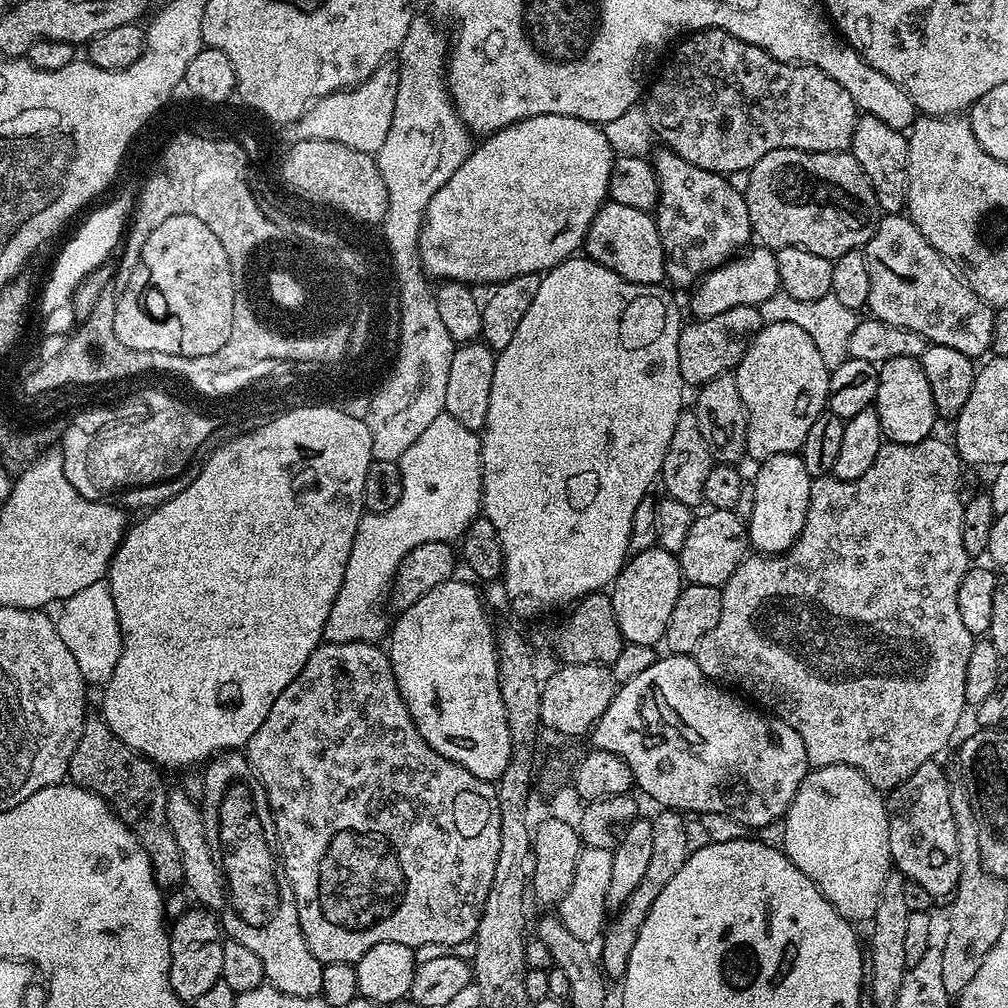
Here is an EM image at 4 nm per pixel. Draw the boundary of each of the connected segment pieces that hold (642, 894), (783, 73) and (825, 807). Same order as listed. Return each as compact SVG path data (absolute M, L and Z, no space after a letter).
M660 810L657 816L651 817L652 829L654 830L654 854L650 854L650 866L646 866L646 874L642 877L642 882L638 882L638 887L634 894L615 913L616 921L609 923L603 929L602 939L599 941L598 963L605 977L622 978L626 974L626 966L630 962L630 950L634 950L634 942L638 938L638 930L642 922L646 922L646 914L650 914L650 906L654 906L654 898L662 894L662 886L682 870L690 851L688 845L688 828L684 825L684 820L679 811Z
M705 28L699 32L685 35L671 49L672 57L664 64L664 69L656 76L656 81L649 83L646 88L646 95L642 100L642 110L648 115L648 121L653 133L662 139L663 147L677 152L686 162L690 162L694 167L701 168L707 172L718 172L721 174L731 174L734 172L747 172L770 150L782 150L783 148L797 148L803 152L846 152L851 149L854 126L858 119L858 109L854 98L850 98L850 93L843 86L838 86L830 74L818 70L809 64L799 62L789 62L774 58L765 48L760 48L757 44L742 42L734 34L724 32L721 28Z
M845 764L812 768L805 774L803 782L798 786L798 794L794 794L782 819L782 851L790 863L815 882L818 890L838 910L838 914L853 922L871 921L884 893L886 878L894 870L890 854L888 806L881 789L873 786L861 772Z

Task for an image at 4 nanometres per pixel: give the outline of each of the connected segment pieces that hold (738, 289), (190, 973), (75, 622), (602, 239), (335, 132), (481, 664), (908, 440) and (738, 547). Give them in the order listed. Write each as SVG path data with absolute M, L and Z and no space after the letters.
M756 246L753 252L745 251L745 256L737 255L735 258L723 263L720 267L711 270L695 287L692 296L692 316L703 318L728 312L734 306L754 304L759 306L766 302L776 292L781 291L778 278L778 262L773 249Z
M187 909L171 927L171 988L186 1004L193 1003L220 980L224 932L219 919L209 909Z
M104 580L94 582L94 586L86 586L86 590L78 590L78 594L63 601L59 608L60 617L57 615L54 623L62 642L66 642L66 650L74 654L74 662L78 662L82 678L89 685L107 684L114 674L114 666L118 666L118 658L124 645L111 586Z
M601 204L584 235L582 252L587 259L614 270L626 282L659 285L665 279L664 251L653 213L634 210L634 206Z
M395 63L380 64L361 84L342 92L332 92L312 104L314 110L296 127L299 137L314 136L318 140L342 142L359 152L375 154L386 140L390 118L394 118L398 68Z
M453 578L442 582L438 586L434 586L434 590L430 590L430 594L418 598L418 602L414 602L414 606L410 606L395 617L397 619L396 625L393 628L391 625L390 628L392 641L386 644L386 651L388 659L392 662L392 673L396 679L398 690L406 702L406 706L412 715L412 721L416 724L417 730L422 734L422 738L426 738L428 745L434 750L438 750L438 754L442 754L447 760L452 760L458 766L470 770L470 774L474 774L478 778L489 782L495 782L500 779L502 770L506 770L506 766L510 762L512 743L510 742L510 726L506 722L506 706L502 706L502 690L498 686L498 662L496 661L494 624L488 621L488 616L484 613L484 604L480 601L479 594L476 593L475 586L477 587L477 585L475 583L472 584L467 584L466 581L459 580L459 578Z
M890 358L884 364L879 365L878 371L880 377L878 378L878 394L874 401L874 407L884 431L885 441L894 444L917 444L929 439L933 435L932 427L938 423L938 417L930 390L930 382L926 382L926 374L922 370L919 359Z
M714 508L705 513L705 516L697 515L693 519L686 542L678 553L680 574L689 584L720 588L749 555L748 530L745 521L739 520L735 511Z

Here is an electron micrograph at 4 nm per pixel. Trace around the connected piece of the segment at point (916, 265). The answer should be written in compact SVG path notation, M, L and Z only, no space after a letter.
M884 214L876 223L876 229L868 243L862 249L866 258L866 266L870 270L870 298L867 307L872 308L871 315L890 326L898 326L906 330L914 330L925 341L942 346L950 346L950 350L958 350L962 354L979 358L992 346L992 321L994 312L989 305L974 294L974 290L965 284L960 273L930 246L930 242L918 230L918 226L907 215Z

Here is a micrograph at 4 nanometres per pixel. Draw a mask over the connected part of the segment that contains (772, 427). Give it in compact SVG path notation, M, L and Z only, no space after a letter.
M774 322L773 324L764 324L760 331L756 333L756 337L750 342L750 346L746 350L746 354L740 363L734 369L736 377L736 385L738 386L738 394L744 403L744 409L748 415L748 433L746 434L746 446L748 447L747 455L753 456L756 462L770 458L774 454L786 454L787 452L799 453L806 442L806 434L810 434L810 426L814 426L814 422L828 406L828 377L830 371L828 370L822 356L818 352L818 347L815 346L814 341L810 335L806 334L805 330L796 326L791 322Z

